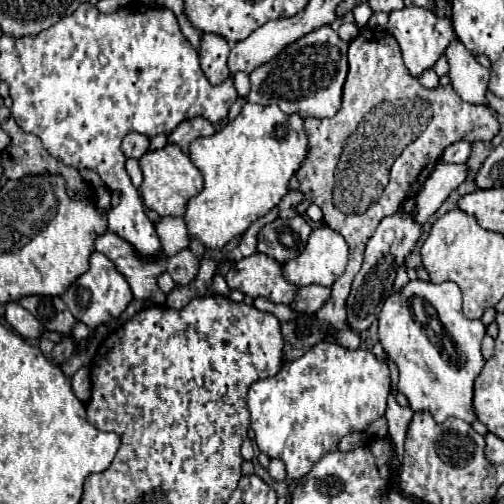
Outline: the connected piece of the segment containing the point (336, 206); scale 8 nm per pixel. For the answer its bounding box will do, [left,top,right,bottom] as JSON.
[297,27,499,327]

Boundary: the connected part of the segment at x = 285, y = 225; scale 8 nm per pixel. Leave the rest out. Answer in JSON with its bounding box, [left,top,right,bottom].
[257,215,311,263]

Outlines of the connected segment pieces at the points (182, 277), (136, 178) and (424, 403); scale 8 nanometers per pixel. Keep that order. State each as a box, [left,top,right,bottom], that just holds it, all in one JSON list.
[[167,249,199,285],[125,158,143,187],[379,279,485,423]]

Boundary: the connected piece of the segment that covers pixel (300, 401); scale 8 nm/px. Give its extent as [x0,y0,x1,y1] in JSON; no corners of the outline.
[249,343,391,481]

